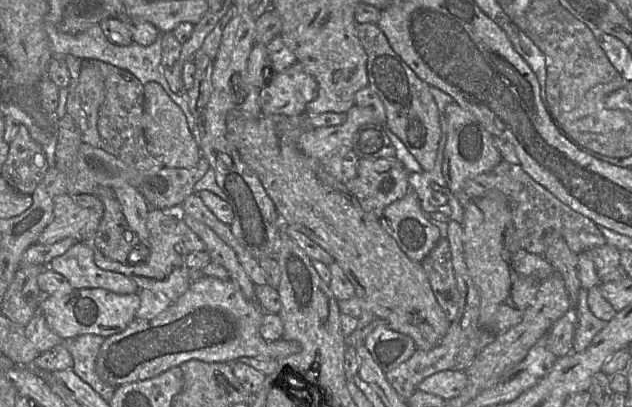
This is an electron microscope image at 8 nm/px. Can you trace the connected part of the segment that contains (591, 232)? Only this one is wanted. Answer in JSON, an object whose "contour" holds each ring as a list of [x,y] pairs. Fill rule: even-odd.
{"contour":[[[502,160],[490,171],[466,180],[460,191],[454,196],[464,208],[472,199],[485,197],[489,193],[501,193],[507,197],[511,204],[517,241],[521,248],[529,253],[543,256],[545,252],[544,234],[552,230],[559,232],[569,249],[576,254],[587,252],[607,243],[599,227],[592,220],[562,203],[546,188],[533,180],[520,164]]]}

